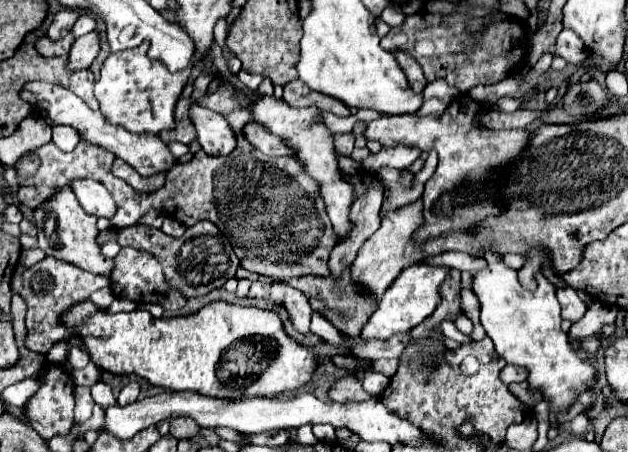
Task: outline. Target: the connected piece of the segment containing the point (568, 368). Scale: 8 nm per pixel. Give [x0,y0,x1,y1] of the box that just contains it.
[472,253,600,421]

